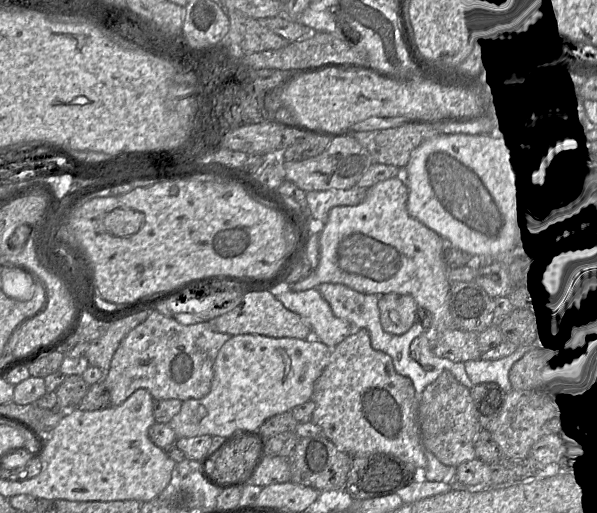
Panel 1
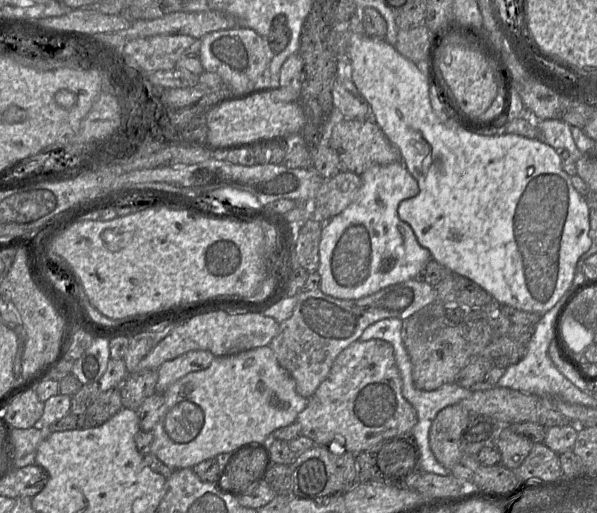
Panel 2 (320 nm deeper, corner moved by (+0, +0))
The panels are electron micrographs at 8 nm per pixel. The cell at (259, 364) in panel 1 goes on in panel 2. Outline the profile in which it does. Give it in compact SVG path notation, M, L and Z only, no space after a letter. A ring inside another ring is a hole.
M261 346L227 356L214 357L204 370L191 372L171 384L162 393L162 415L153 427L150 453L173 470L192 468L221 453L230 455L244 444L267 441L272 433L296 421L309 398L296 391L294 379L283 368L269 346Z

